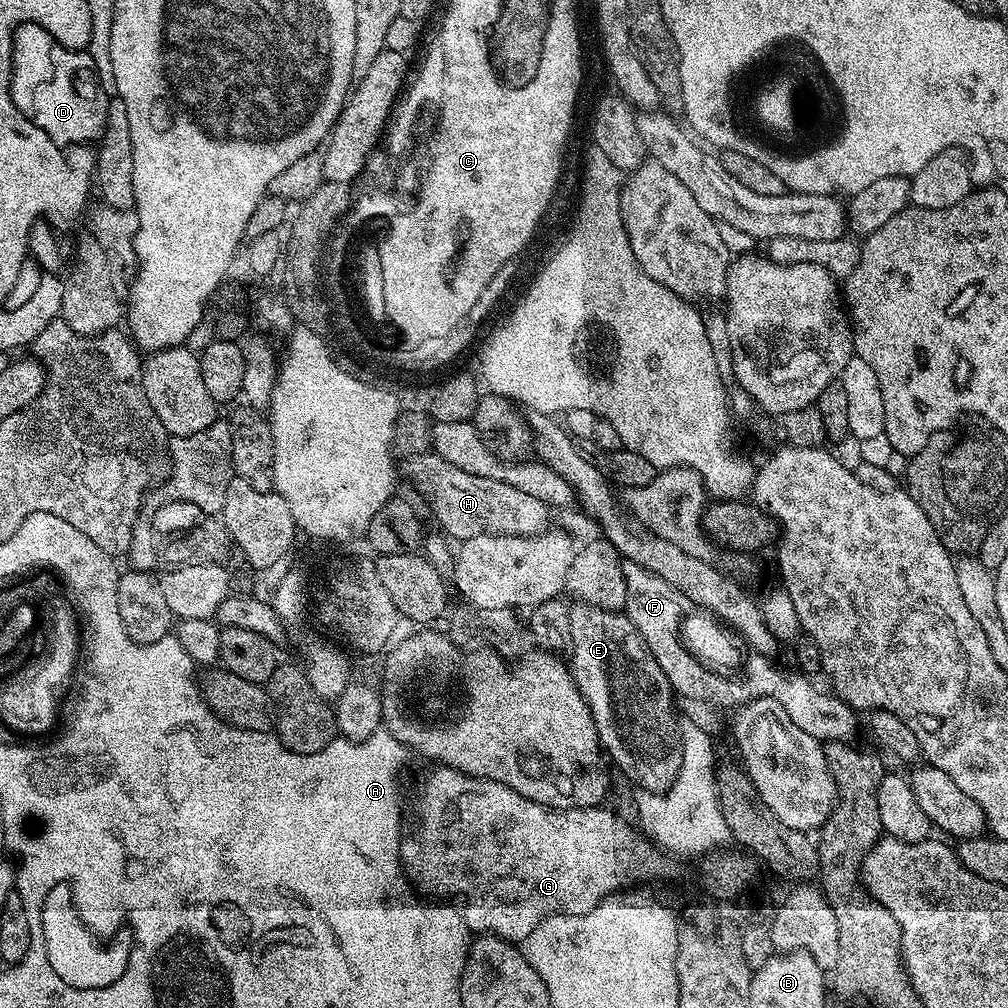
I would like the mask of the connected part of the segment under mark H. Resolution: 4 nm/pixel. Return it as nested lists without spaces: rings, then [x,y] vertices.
[[[429,450],[423,456],[410,456],[403,461],[402,476],[420,491],[436,520],[456,539],[463,542],[475,536],[539,536],[549,527],[549,505],[522,490],[514,490],[501,480],[478,478],[466,474],[458,466],[450,466],[442,457]]]

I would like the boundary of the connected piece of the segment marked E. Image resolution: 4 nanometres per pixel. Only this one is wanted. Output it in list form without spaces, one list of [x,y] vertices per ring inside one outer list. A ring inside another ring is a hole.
[[[579,602],[569,607],[568,613],[572,635],[572,675],[576,678],[585,702],[590,706],[603,751],[610,757],[613,765],[616,763],[630,779],[637,780],[643,791],[665,792],[676,780],[680,769],[680,749],[673,739],[674,728],[671,728],[674,693],[666,674],[657,671],[656,659],[648,651],[636,627],[628,621],[627,615]]]

